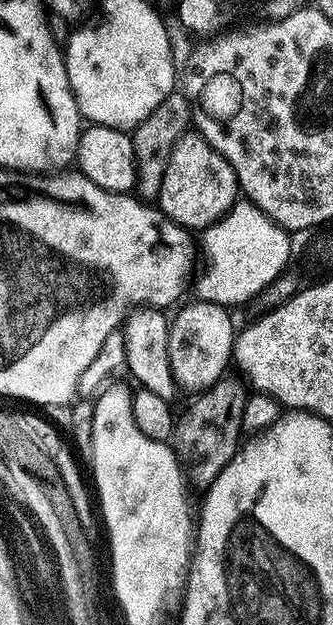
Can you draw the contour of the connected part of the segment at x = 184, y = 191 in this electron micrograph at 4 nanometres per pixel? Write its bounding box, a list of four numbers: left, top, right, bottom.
[158,132,238,232]

